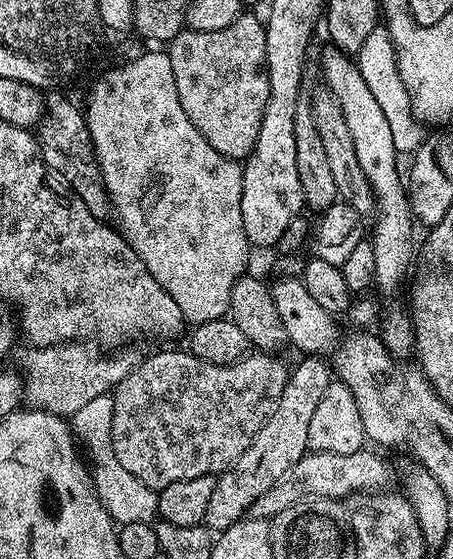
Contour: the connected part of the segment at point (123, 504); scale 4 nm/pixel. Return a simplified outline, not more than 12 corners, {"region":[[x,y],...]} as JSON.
{"region":[[113,398],[71,414],[91,484],[114,522],[152,522],[157,493],[109,443]]}

